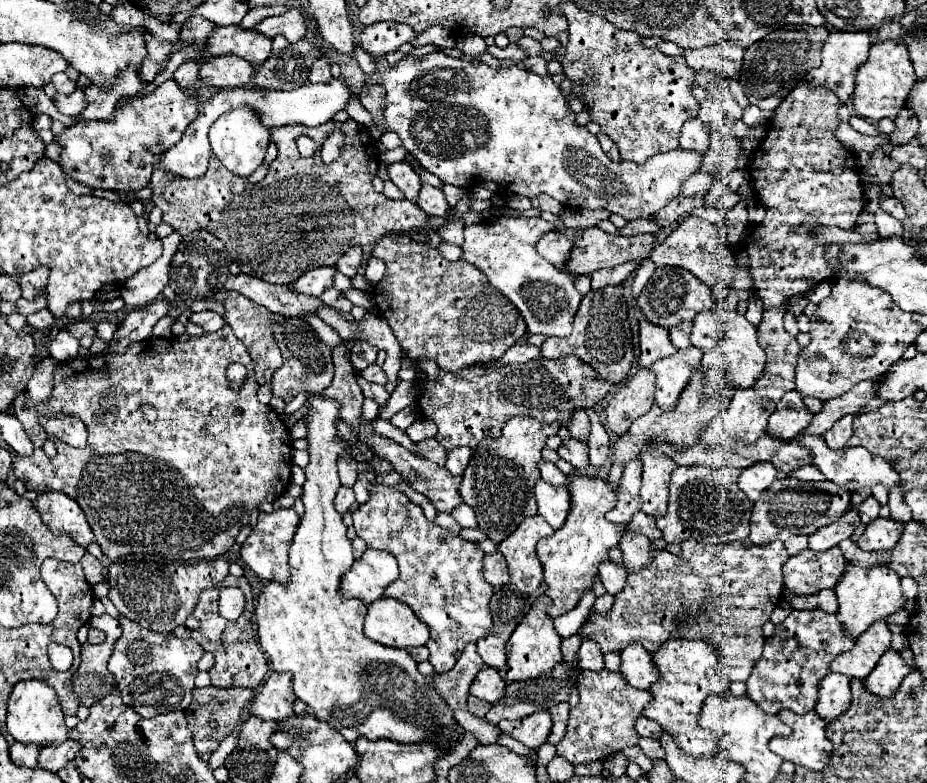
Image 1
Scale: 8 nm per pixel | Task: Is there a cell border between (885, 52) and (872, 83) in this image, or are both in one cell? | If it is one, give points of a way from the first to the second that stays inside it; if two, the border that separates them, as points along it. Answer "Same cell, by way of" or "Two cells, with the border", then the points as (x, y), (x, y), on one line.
Same cell, by way of (888, 70)

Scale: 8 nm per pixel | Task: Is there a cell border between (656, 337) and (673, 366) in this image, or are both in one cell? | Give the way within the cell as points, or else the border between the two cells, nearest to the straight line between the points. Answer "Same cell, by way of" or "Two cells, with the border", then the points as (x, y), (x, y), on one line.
Two cells, with the border (650, 368), (657, 360), (662, 360), (668, 358), (669, 356), (672, 356), (673, 354), (676, 354), (678, 352), (678, 349)

